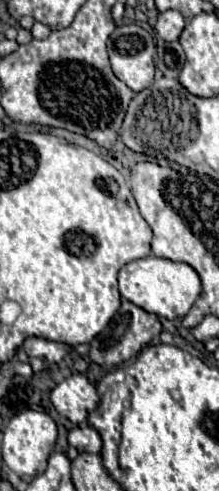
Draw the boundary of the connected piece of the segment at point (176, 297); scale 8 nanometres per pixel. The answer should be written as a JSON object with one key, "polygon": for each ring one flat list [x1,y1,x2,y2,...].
{"polygon":[[149,254,145,258,127,262,119,270,119,292,123,298,127,298,129,302,141,306,151,314,175,320,175,318,183,318,193,306,193,302,197,300,197,296,201,294,201,280,189,264,173,262]]}

